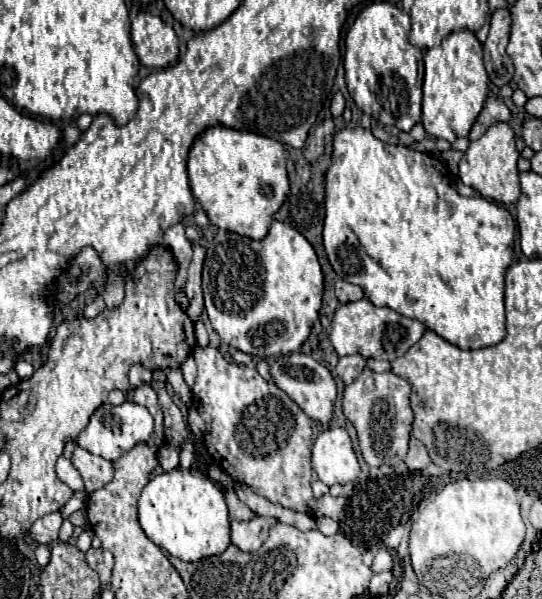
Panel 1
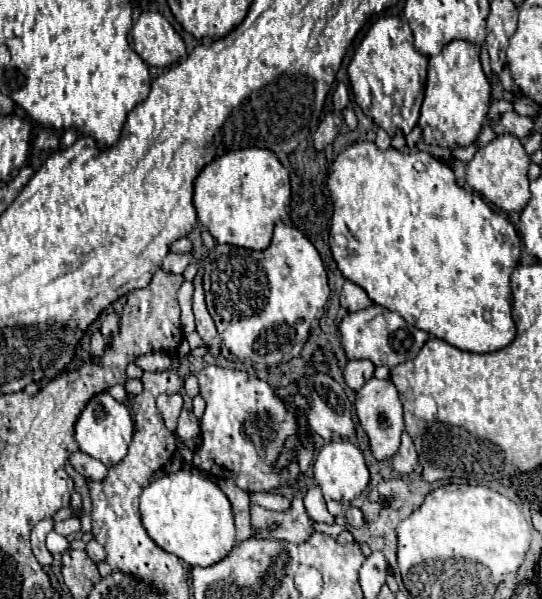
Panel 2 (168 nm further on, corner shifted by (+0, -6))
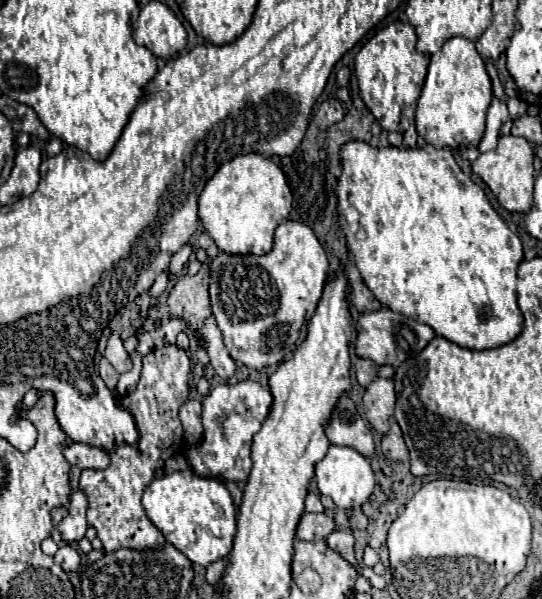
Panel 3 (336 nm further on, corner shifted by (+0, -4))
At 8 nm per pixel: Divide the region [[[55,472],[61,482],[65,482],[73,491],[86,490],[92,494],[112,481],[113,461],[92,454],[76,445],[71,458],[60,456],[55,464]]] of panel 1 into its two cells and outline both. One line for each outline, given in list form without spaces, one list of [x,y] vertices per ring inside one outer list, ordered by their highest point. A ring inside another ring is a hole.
[[[76,445],[76,449],[71,454],[71,460],[73,466],[80,473],[84,488],[89,495],[113,479],[113,461],[92,454],[81,446]]]
[[[60,456],[55,464],[55,472],[58,479],[65,482],[73,491],[85,489],[80,473],[73,466],[71,458]]]

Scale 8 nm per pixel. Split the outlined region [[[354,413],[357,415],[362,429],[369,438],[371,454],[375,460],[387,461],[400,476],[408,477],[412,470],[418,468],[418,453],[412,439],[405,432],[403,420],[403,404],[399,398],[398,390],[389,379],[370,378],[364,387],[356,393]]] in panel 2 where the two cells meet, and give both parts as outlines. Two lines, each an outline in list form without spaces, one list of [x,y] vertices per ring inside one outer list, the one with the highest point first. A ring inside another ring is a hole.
[[[370,378],[364,387],[356,393],[354,413],[357,415],[362,429],[369,438],[371,454],[375,460],[389,461],[399,450],[401,434],[405,432],[403,420],[403,404],[398,390],[389,379]]]
[[[407,432],[401,434],[399,450],[392,458],[389,458],[388,463],[395,473],[404,477],[408,477],[406,474],[410,474],[414,470],[414,466],[417,470],[419,465],[418,453]]]

